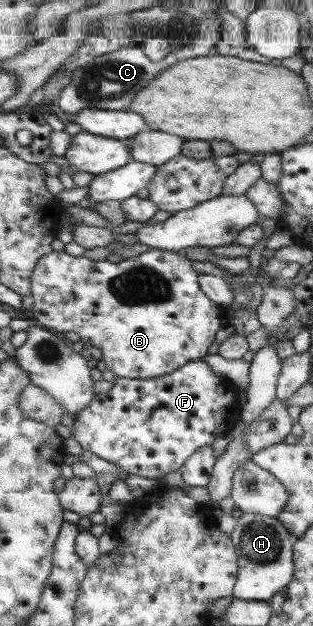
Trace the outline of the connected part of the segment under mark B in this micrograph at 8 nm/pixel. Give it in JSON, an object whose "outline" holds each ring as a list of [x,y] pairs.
{"outline":[[[52,251],[38,261],[31,279],[34,320],[59,335],[76,332],[83,342],[90,342],[102,350],[106,368],[118,377],[159,377],[172,374],[189,362],[203,359],[214,344],[216,332],[227,324],[224,306],[210,300],[201,289],[200,274],[192,268],[192,261],[174,251],[145,251],[118,263]]]}

